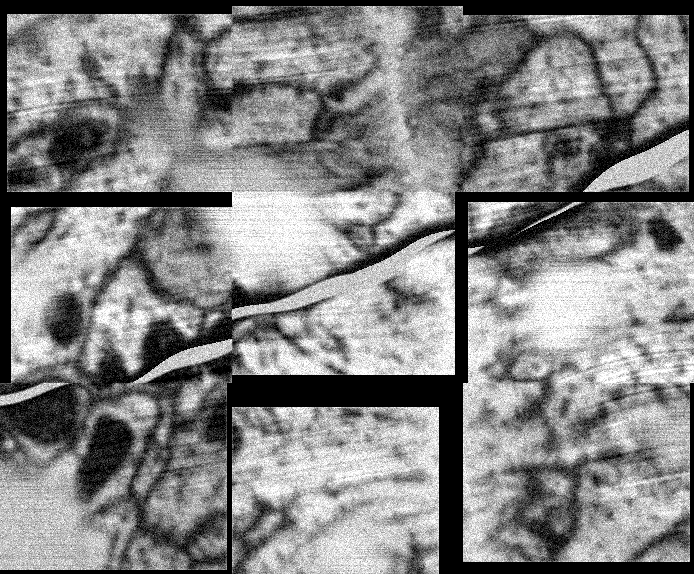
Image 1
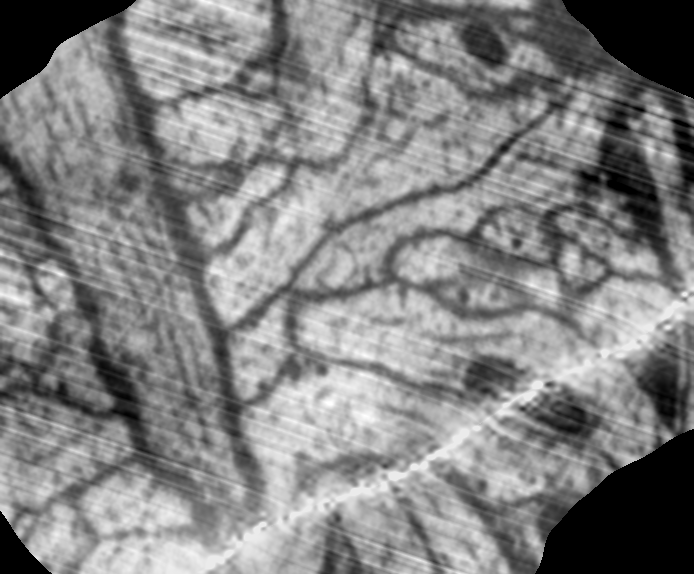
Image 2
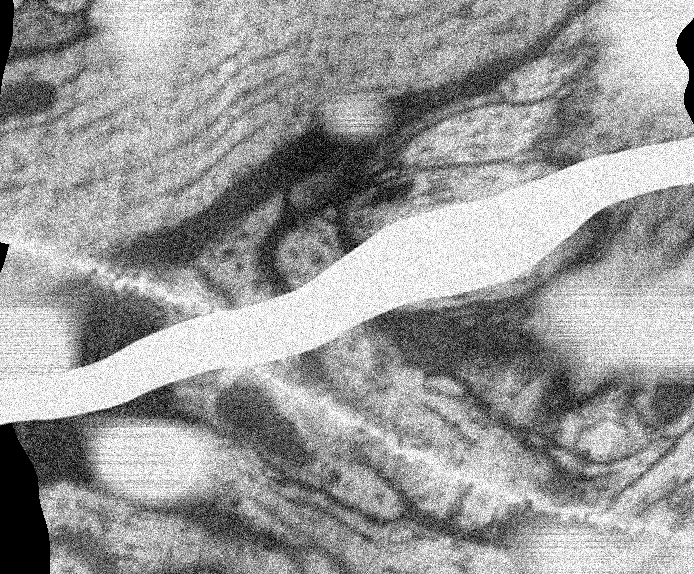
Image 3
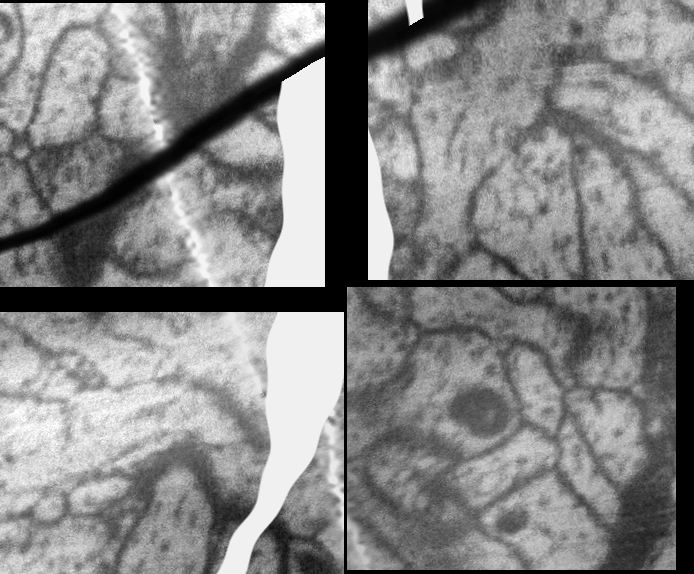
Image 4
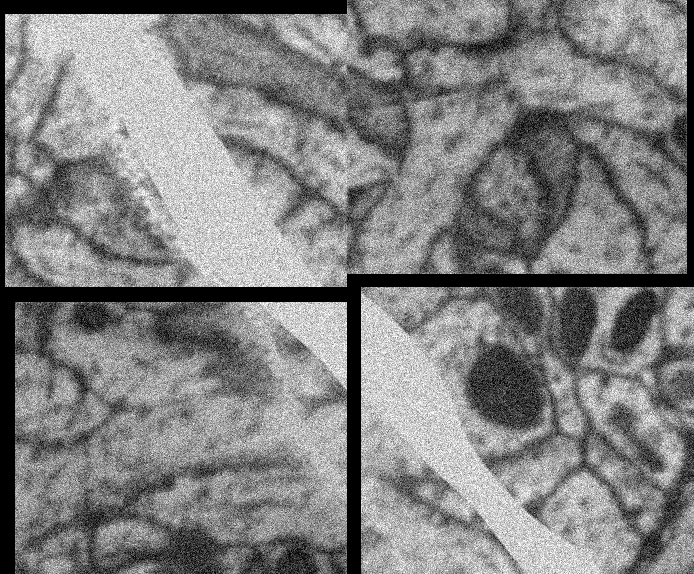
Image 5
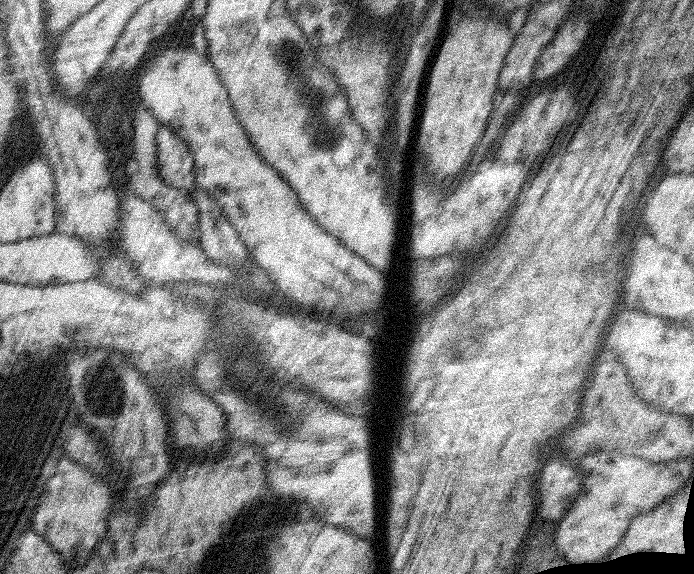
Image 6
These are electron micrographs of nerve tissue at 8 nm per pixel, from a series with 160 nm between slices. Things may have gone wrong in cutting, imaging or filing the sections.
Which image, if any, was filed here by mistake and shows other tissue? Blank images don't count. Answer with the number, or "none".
none

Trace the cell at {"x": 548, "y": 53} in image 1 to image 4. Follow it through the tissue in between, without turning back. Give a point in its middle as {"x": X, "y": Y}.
{"x": 66, "y": 112}

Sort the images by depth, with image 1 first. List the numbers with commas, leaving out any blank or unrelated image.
1, 5, 4, 2, 6, 3

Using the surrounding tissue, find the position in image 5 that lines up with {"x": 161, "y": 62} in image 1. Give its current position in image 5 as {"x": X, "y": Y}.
{"x": 558, "y": 28}

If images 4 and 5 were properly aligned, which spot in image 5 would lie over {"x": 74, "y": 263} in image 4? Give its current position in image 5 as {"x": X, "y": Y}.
{"x": 110, "y": 313}

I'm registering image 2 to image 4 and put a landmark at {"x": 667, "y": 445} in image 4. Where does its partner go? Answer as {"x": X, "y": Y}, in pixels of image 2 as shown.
{"x": 672, "y": 184}

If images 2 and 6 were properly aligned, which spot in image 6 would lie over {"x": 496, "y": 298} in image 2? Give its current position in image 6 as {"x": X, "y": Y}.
{"x": 268, "y": 182}

